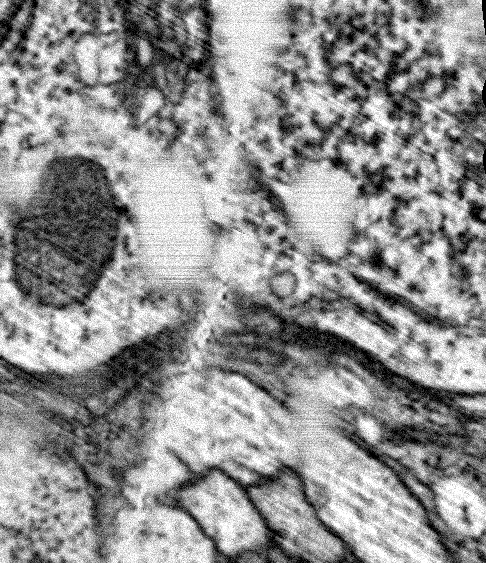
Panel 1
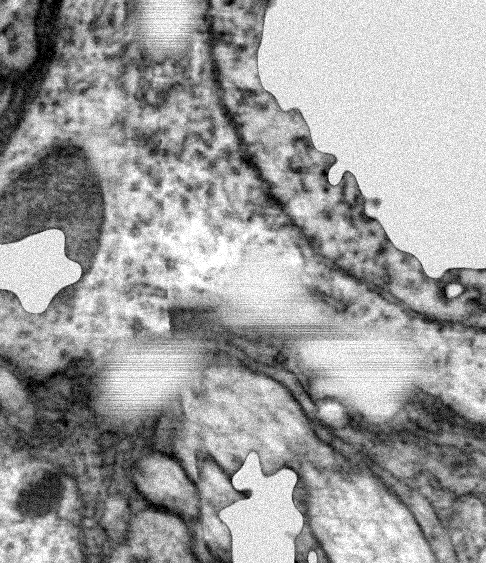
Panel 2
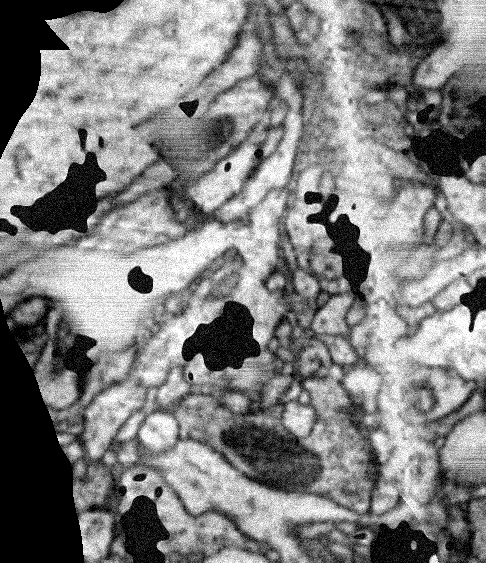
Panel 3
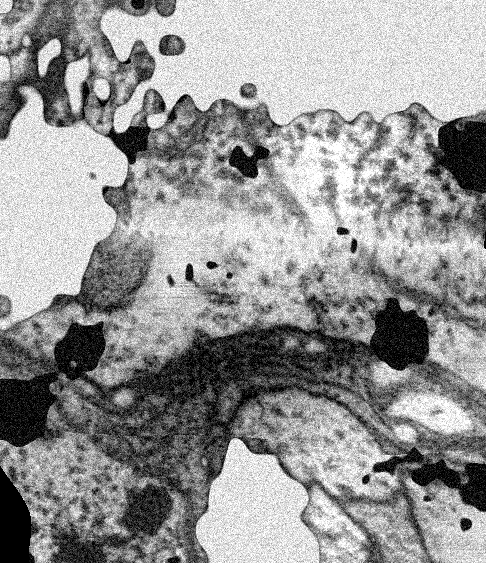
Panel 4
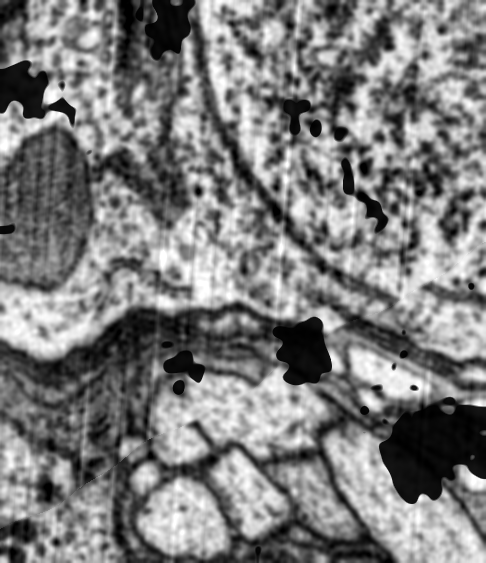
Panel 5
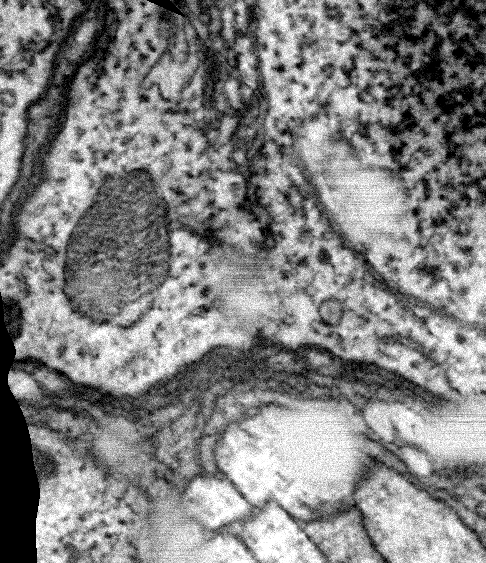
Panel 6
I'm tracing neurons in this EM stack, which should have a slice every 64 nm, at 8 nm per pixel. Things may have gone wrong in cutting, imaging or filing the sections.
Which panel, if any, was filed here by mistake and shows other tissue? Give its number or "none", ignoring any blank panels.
3

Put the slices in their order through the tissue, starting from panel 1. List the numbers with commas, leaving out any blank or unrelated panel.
1, 6, 5, 4, 2

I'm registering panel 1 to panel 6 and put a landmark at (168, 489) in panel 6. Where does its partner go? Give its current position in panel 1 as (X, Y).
(116, 481)

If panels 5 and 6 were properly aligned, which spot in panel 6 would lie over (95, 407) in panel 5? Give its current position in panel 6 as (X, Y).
(176, 454)

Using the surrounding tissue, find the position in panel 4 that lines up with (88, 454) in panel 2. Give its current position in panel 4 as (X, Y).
(193, 467)

